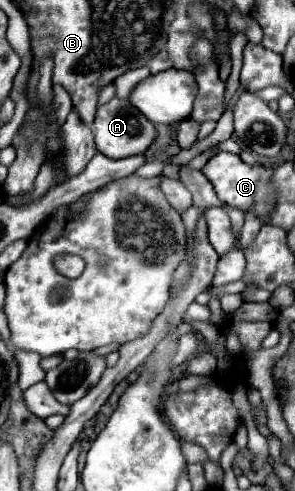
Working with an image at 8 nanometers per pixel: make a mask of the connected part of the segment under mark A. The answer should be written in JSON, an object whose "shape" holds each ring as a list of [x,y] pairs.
{"shape":[[[113,98],[111,102],[97,108],[93,122],[93,134],[97,150],[109,158],[127,158],[131,154],[143,154],[155,138],[155,126],[129,102]]]}

